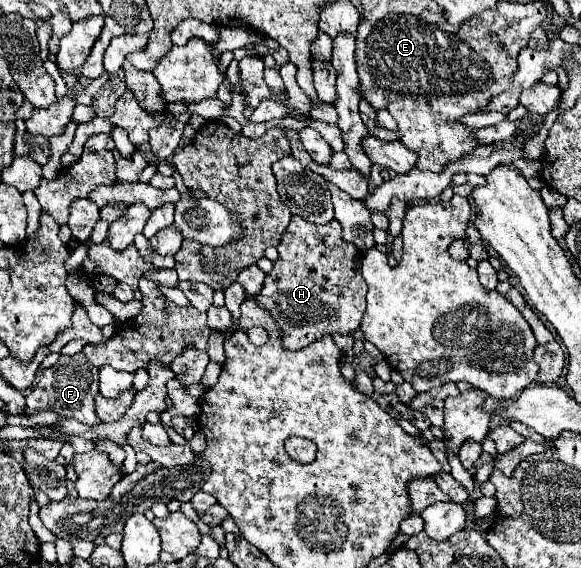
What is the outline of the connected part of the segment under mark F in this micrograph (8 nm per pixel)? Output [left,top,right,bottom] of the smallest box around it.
[24,354,100,424]

